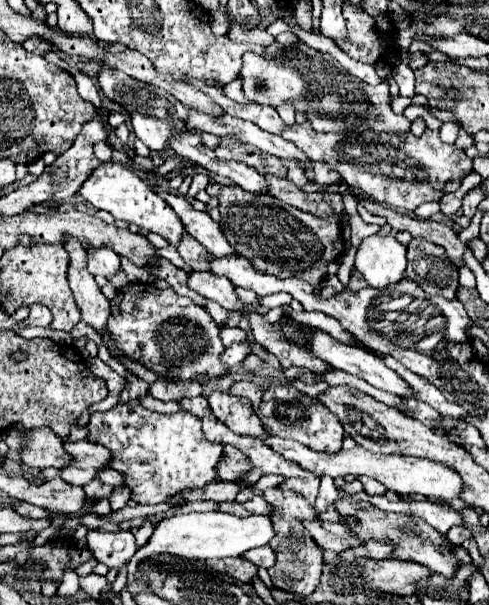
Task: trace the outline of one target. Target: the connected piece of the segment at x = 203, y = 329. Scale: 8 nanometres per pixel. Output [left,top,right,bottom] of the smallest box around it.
[108,282,228,380]

